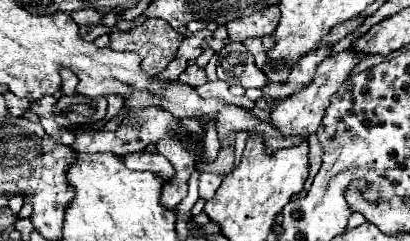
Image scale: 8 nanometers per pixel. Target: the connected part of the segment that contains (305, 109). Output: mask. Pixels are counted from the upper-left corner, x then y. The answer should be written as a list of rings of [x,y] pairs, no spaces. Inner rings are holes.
[[[344,50],[340,52],[338,56],[328,56],[318,68],[316,68],[316,74],[310,82],[310,86],[302,88],[300,92],[292,94],[290,98],[282,100],[274,110],[272,110],[272,118],[270,122],[284,134],[284,136],[302,136],[302,138],[308,138],[310,134],[314,134],[324,118],[324,112],[328,108],[328,100],[334,92],[338,92],[338,88],[342,86],[342,82],[350,76],[352,68],[364,60],[366,56],[364,54],[356,54],[356,52],[350,52],[350,50]]]

